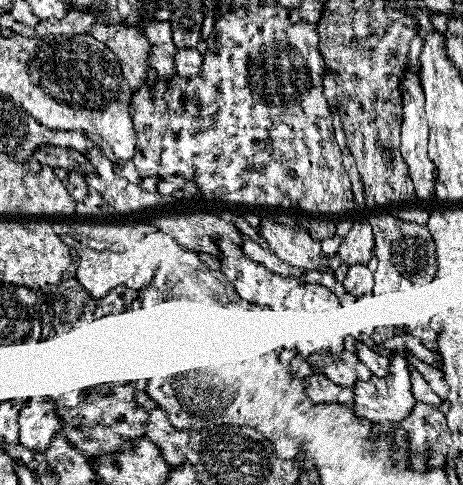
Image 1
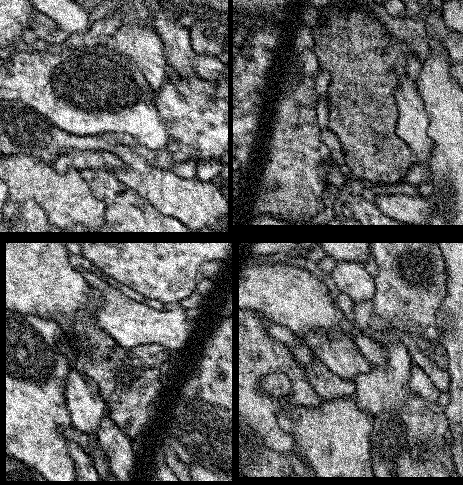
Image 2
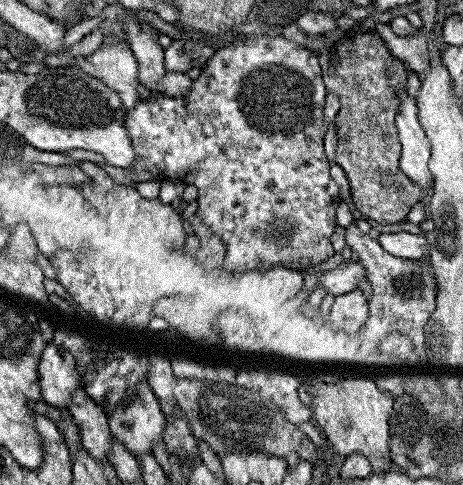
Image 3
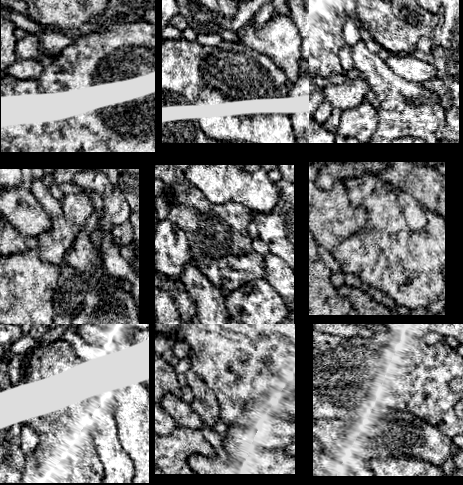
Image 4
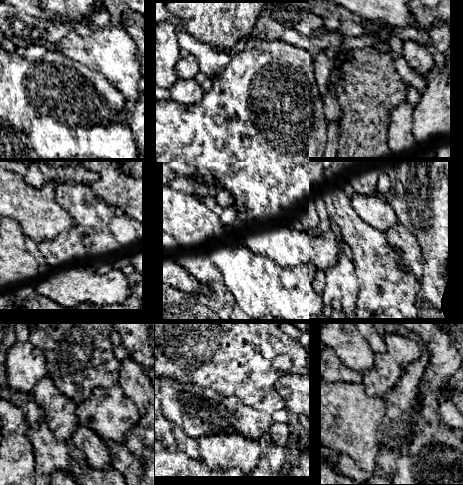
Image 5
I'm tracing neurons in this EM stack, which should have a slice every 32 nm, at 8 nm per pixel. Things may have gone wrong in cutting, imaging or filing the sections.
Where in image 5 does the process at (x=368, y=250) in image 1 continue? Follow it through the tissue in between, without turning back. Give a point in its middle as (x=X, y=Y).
(x=321, y=254)

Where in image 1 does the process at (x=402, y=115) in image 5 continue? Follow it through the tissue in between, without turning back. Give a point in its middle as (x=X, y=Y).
(x=414, y=136)

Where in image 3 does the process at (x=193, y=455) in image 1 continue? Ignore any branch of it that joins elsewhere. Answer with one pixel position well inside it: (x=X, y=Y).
(x=231, y=421)

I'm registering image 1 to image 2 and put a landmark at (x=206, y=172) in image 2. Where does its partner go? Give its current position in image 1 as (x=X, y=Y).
(x=166, y=187)

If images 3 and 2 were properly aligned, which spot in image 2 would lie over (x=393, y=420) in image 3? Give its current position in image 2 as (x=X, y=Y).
(x=373, y=437)

